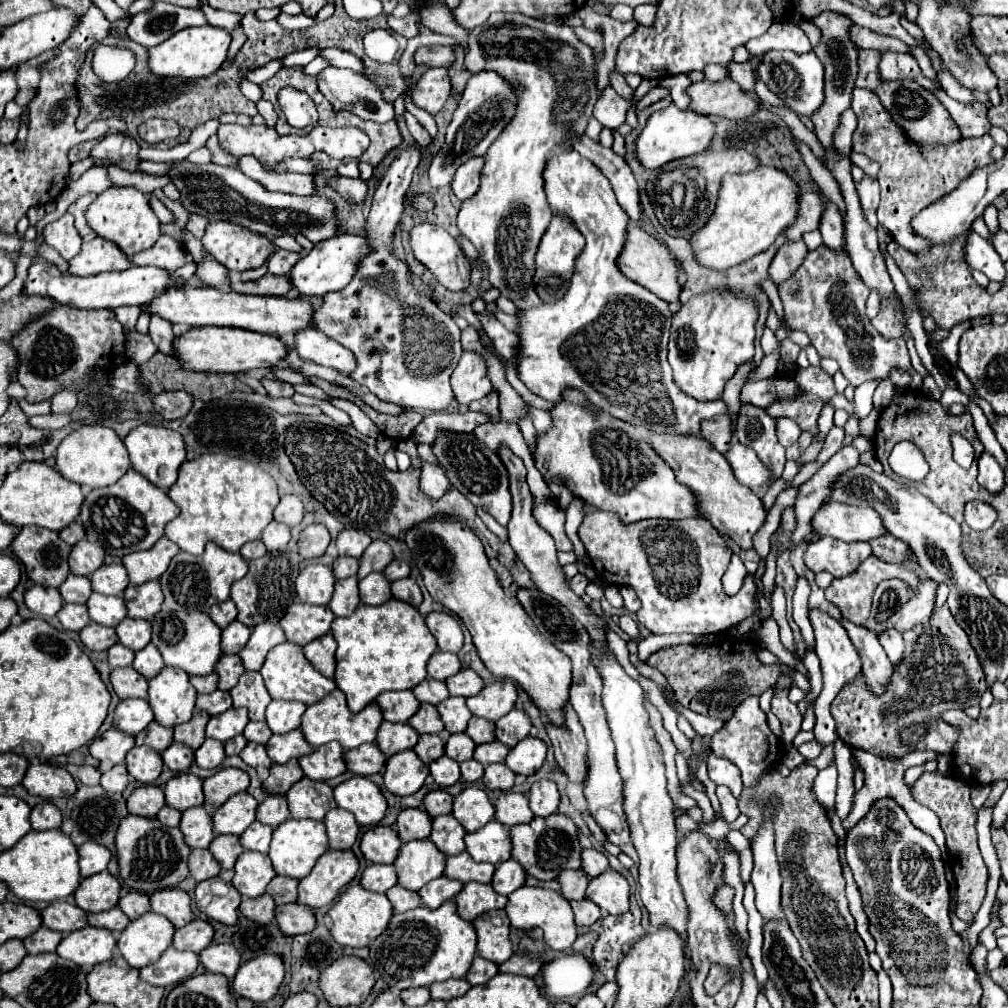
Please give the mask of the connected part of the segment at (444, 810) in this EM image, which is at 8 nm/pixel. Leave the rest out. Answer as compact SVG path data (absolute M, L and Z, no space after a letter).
M433 790L423 798L423 808L431 818L437 818L441 814L451 814L453 798L447 790Z

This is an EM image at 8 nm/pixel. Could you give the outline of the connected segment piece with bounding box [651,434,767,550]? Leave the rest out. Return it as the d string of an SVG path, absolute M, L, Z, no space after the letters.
M655 434L651 438L651 446L673 468L677 482L685 484L699 498L701 514L711 520L719 534L727 534L743 550L753 550L753 536L763 526L767 512L761 498L735 478L727 458L719 454L707 440L695 436Z

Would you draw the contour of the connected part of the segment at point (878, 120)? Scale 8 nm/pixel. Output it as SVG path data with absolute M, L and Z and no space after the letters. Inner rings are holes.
M855 88L853 90L853 112L857 116L857 128L853 132L853 152L861 152L865 154L867 158L875 160L881 164L881 170L879 170L879 186L881 186L881 204L877 208L877 218L879 218L879 224L885 226L893 240L907 248L909 252L915 252L915 254L923 254L923 252L929 252L933 248L931 242L927 242L925 238L921 238L919 234L913 232L911 228L911 220L927 206L931 206L933 202L937 202L939 198L947 196L951 190L955 190L959 186L959 182L963 182L965 178L969 178L977 168L983 168L987 164L993 162L993 156L991 156L991 150L995 146L995 140L985 134L985 136L979 136L979 138L959 138L957 142L949 144L949 146L943 146L943 144L915 144L907 138L905 130L891 118L891 114L887 112L887 108L881 104L879 96L871 90L865 90L865 88Z

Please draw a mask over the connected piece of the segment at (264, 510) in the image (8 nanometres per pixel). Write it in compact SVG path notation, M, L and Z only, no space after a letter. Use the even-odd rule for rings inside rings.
M213 452L203 454L195 460L185 460L181 464L179 478L171 486L169 498L181 508L181 514L165 526L165 536L171 542L175 542L179 546L179 550L183 550L187 554L195 554L195 556L203 554L203 548L207 542L215 542L217 546L221 546L227 552L239 552L239 548L245 542L257 540L261 536L263 528L273 520L273 510L279 502L277 486L275 486L273 478L269 474L265 474L265 470L261 470L259 466L255 466L253 462L247 462L243 458L235 458L229 454L213 454Z

